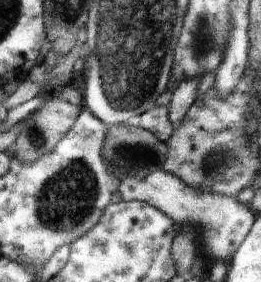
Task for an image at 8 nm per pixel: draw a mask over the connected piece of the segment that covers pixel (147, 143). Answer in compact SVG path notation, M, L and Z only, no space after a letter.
M125 124L110 126L103 148L105 163L109 171L121 181L124 177L144 179L152 171L160 171L167 157L167 143L140 127Z

